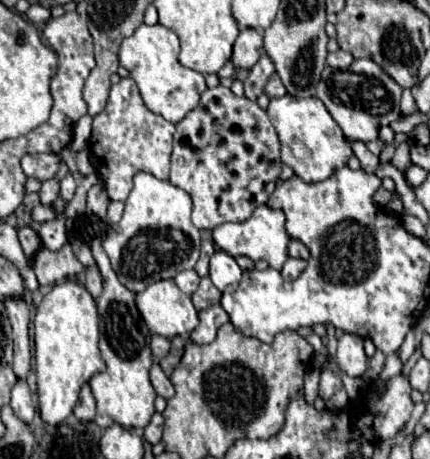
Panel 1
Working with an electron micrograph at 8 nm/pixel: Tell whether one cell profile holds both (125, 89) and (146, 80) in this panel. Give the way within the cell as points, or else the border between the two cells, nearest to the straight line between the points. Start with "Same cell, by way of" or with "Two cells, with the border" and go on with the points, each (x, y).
Two cells, with the border (129, 77), (137, 84), (147, 109), (160, 115), (169, 123), (176, 125)

